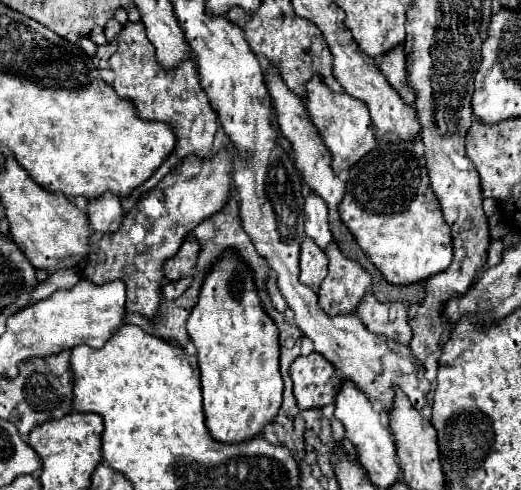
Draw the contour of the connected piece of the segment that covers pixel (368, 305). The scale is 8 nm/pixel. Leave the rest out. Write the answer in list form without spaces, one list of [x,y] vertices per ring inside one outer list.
[[[365,294],[365,298],[357,306],[357,316],[367,330],[383,334],[395,342],[409,344],[413,338],[407,320],[407,308],[401,302],[379,302],[373,294]]]

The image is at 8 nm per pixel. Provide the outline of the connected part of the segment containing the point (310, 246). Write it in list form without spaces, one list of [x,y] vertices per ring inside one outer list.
[[[305,238],[301,242],[301,276],[299,276],[299,280],[317,292],[325,276],[327,276],[325,252],[319,250],[319,246],[311,238]]]

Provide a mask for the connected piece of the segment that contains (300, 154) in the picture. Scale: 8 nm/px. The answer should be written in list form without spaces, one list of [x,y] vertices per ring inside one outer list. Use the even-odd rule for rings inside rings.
[[[271,62],[267,64],[267,74],[265,74],[265,84],[269,88],[269,94],[273,98],[273,108],[275,108],[275,114],[277,114],[277,124],[283,132],[283,136],[291,142],[291,148],[293,148],[293,162],[295,162],[295,168],[297,172],[301,172],[301,178],[303,182],[311,188],[313,194],[321,196],[325,202],[327,202],[327,208],[329,208],[329,224],[331,224],[331,232],[335,236],[335,242],[339,246],[339,250],[345,254],[345,246],[347,250],[357,246],[355,240],[351,238],[349,230],[343,226],[339,214],[337,214],[337,204],[339,200],[343,198],[343,192],[345,192],[345,182],[333,172],[331,168],[331,152],[327,152],[327,146],[323,144],[315,124],[311,122],[309,114],[307,114],[307,108],[303,104],[303,100],[291,92],[287,88],[287,84],[283,82],[283,78],[279,76],[279,72],[271,66]]]

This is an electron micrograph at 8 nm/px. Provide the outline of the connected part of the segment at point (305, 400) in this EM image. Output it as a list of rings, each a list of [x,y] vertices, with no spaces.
[[[319,352],[299,356],[299,360],[291,364],[289,372],[299,408],[321,408],[333,404],[343,386],[337,378],[335,366]]]

